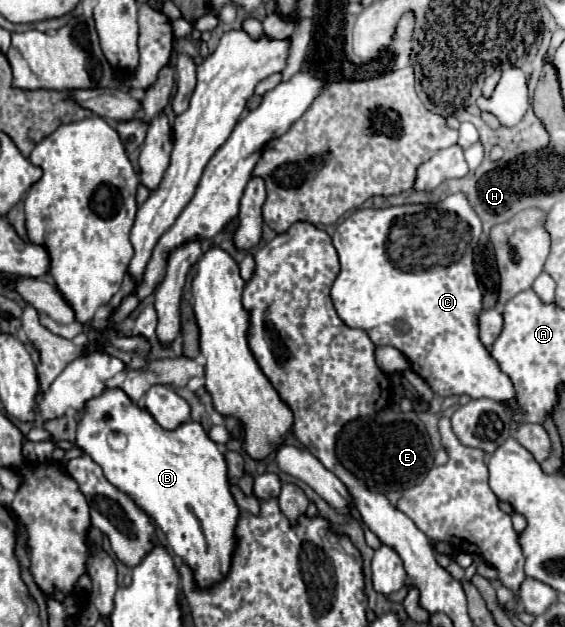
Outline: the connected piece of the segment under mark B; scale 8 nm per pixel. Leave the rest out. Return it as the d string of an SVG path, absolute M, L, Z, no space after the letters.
M105 389L99 397L93 397L85 405L85 413L79 419L75 445L87 451L93 461L101 465L109 483L131 495L135 503L161 527L171 551L181 557L187 567L193 567L197 587L213 587L213 583L225 579L229 573L229 563L233 561L233 551L237 549L235 529L241 511L231 493L225 455L199 423L191 421L179 425L175 431L167 431L121 389Z

